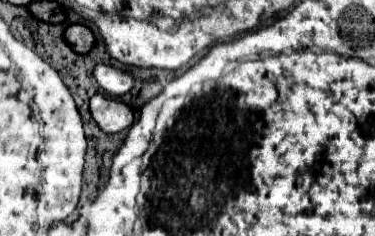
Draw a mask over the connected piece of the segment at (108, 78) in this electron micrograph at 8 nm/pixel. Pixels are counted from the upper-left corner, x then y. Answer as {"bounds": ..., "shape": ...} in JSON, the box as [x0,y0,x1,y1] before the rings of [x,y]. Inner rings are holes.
{"bounds":[93,65,133,97],"shape":[[[97,65],[93,69],[93,77],[97,79],[99,87],[107,95],[113,95],[113,97],[121,97],[121,95],[129,93],[133,87],[133,77],[125,71],[113,69],[111,65]]]}

